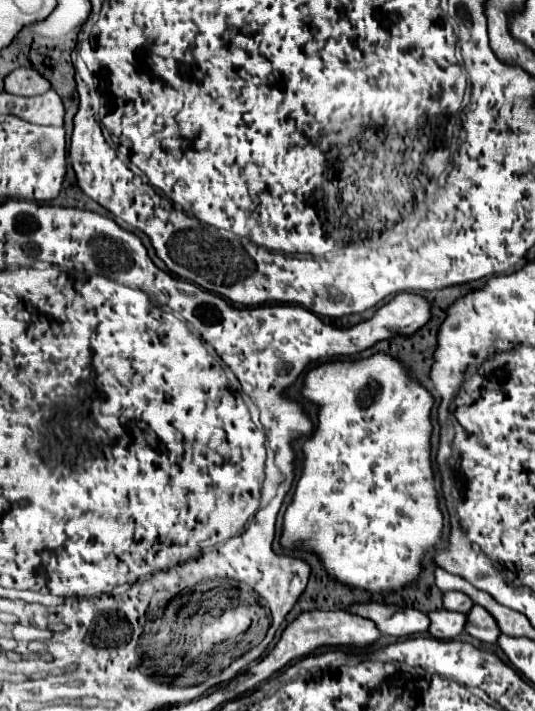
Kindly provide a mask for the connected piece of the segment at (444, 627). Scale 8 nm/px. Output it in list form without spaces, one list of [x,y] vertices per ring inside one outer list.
[[[439,609],[439,611],[429,611],[427,617],[431,621],[429,633],[435,639],[453,639],[465,627],[465,615],[463,613],[453,613],[453,611]]]

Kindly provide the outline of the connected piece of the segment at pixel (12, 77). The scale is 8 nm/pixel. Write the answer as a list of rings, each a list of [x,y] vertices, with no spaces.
[[[19,67],[5,77],[5,91],[11,95],[33,97],[33,95],[41,95],[49,89],[51,89],[49,81],[45,81],[45,77],[41,77],[31,67]]]

